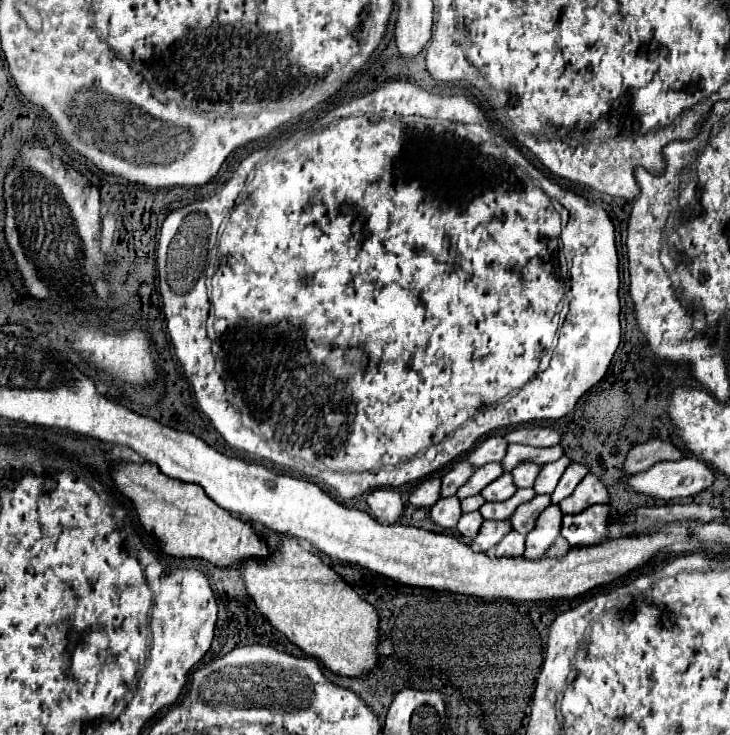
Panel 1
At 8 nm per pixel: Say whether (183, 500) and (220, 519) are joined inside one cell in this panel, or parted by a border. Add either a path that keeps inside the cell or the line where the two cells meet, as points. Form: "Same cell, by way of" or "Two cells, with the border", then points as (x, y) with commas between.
Same cell, by way of (210, 516)

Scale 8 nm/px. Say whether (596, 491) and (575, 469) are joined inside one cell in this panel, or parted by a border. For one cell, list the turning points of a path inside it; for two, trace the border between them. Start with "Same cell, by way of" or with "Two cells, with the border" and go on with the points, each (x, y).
Two cells, with the border (559, 505), (562, 500), (572, 495), (578, 484), (589, 473)

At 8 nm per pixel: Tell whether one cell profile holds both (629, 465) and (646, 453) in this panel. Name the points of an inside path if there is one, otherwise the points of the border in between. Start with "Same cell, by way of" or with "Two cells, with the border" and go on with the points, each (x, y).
Same cell, by way of (631, 461)

